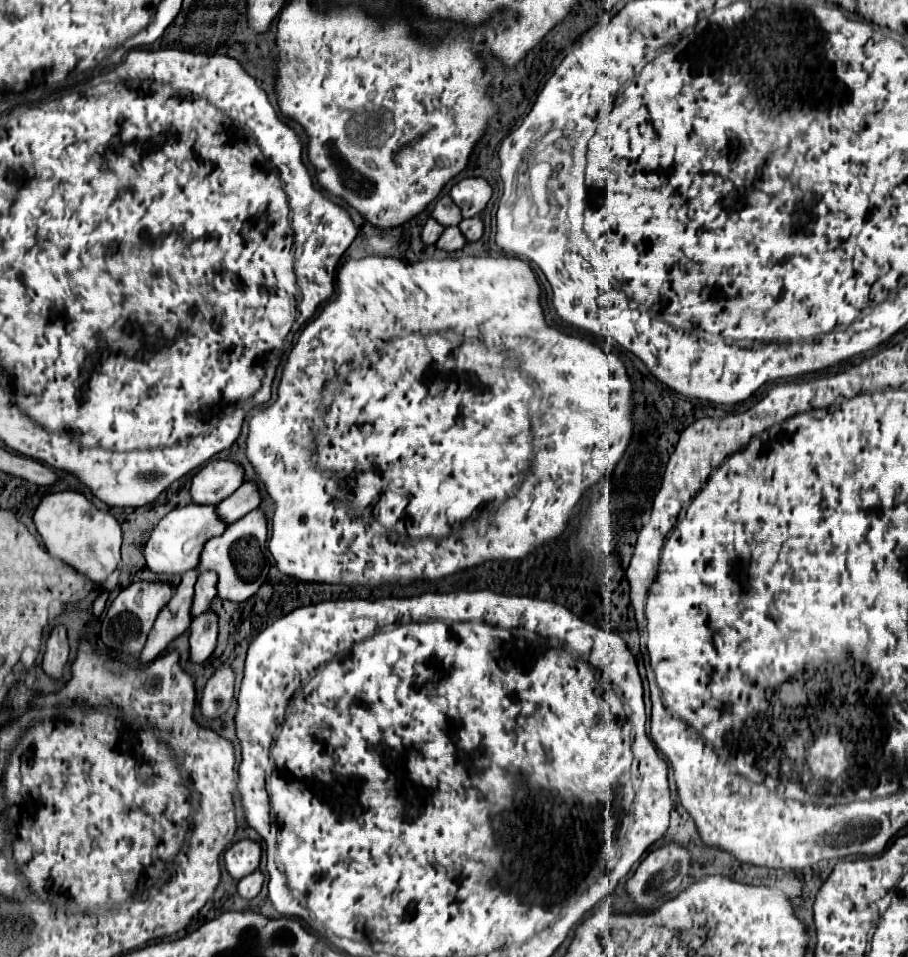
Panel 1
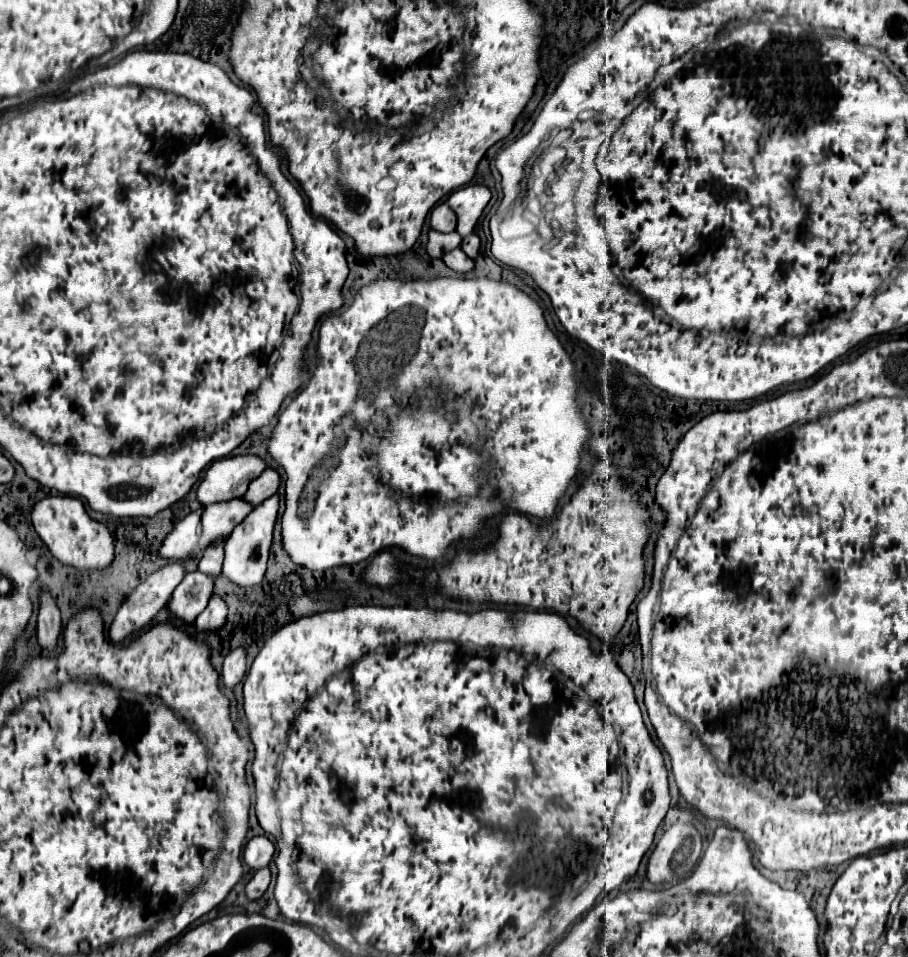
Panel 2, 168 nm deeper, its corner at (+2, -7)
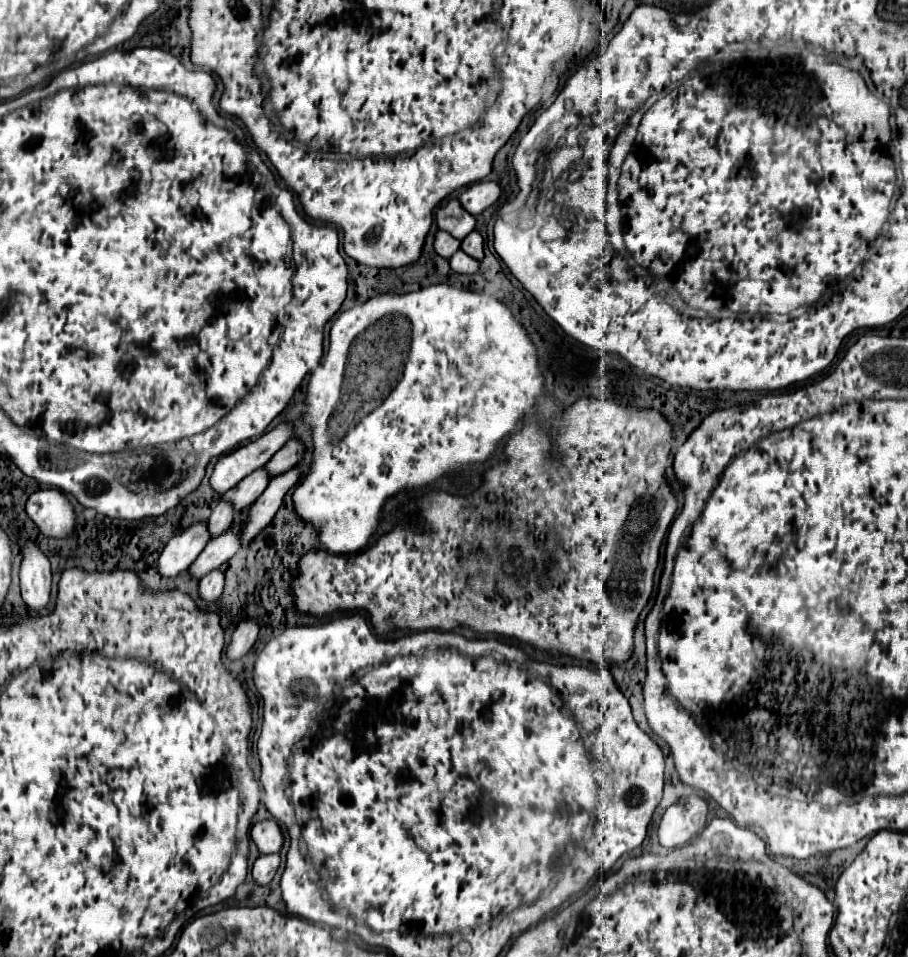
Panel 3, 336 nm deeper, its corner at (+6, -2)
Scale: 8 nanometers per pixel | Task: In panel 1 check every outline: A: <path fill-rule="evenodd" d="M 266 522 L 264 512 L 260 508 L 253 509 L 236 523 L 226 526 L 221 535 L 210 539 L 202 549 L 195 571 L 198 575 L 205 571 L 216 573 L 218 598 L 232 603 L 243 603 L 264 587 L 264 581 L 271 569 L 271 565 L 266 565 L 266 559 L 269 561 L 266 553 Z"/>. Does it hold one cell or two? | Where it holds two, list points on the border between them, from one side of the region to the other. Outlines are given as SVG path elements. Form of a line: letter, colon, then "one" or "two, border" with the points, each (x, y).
A: one

